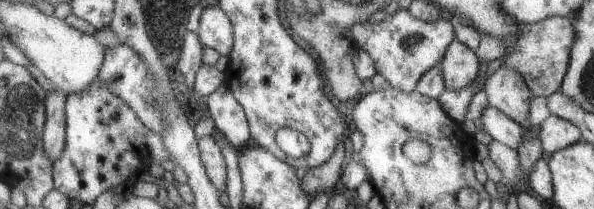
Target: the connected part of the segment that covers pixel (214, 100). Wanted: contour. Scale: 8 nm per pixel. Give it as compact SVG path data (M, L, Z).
M225 83L208 95L205 103L216 128L229 140L232 147L239 151L250 139L250 127L241 104Z

